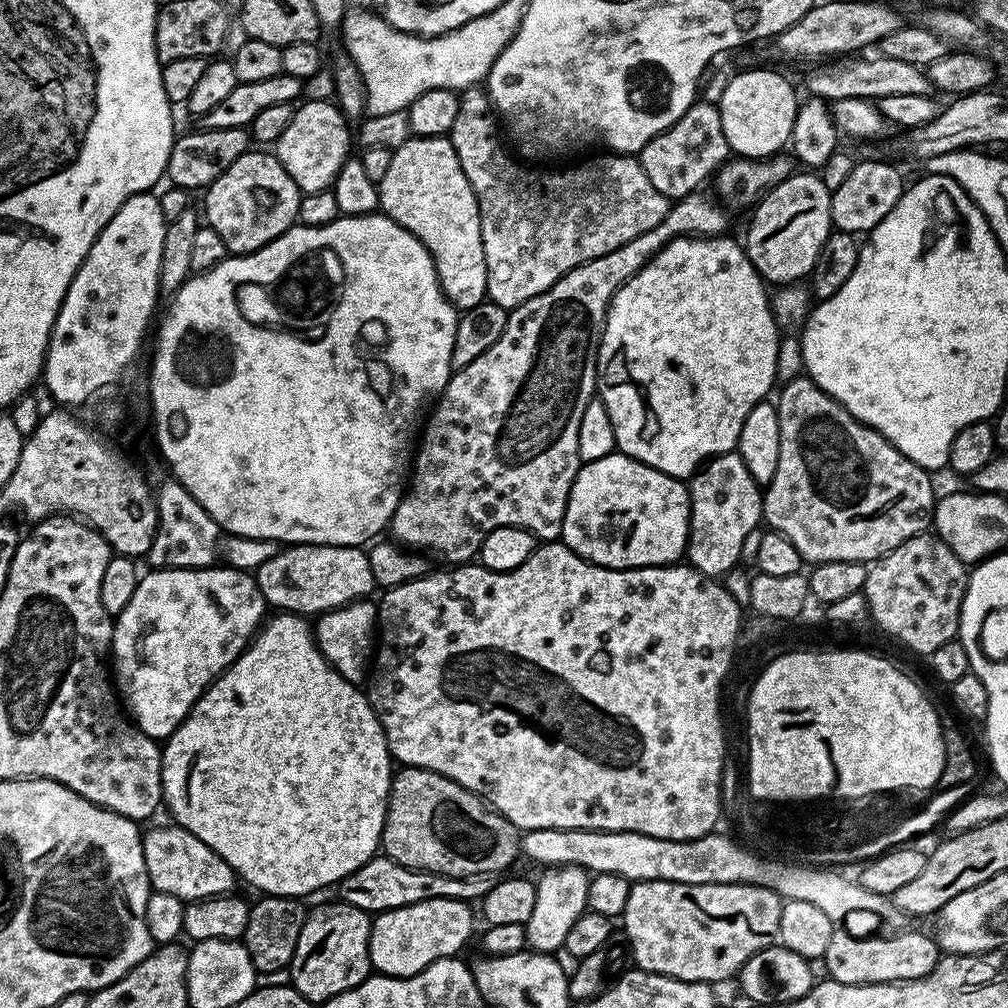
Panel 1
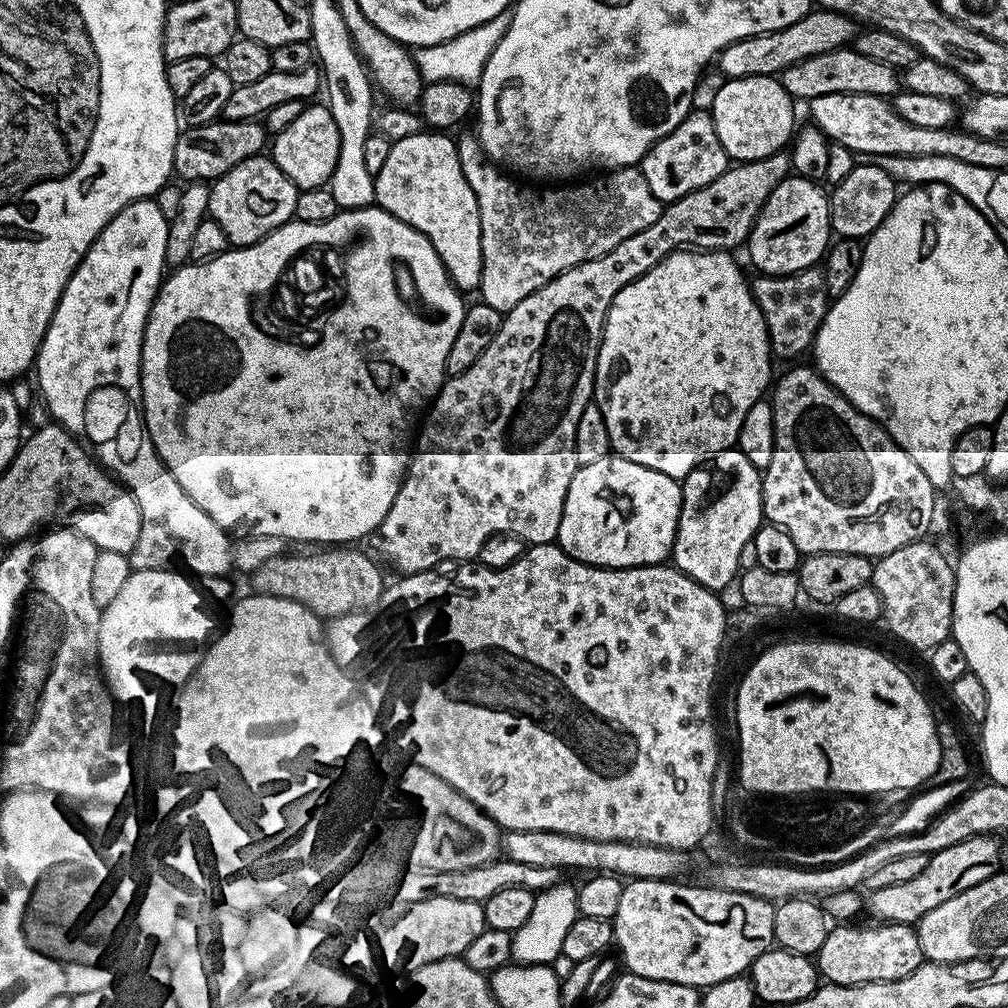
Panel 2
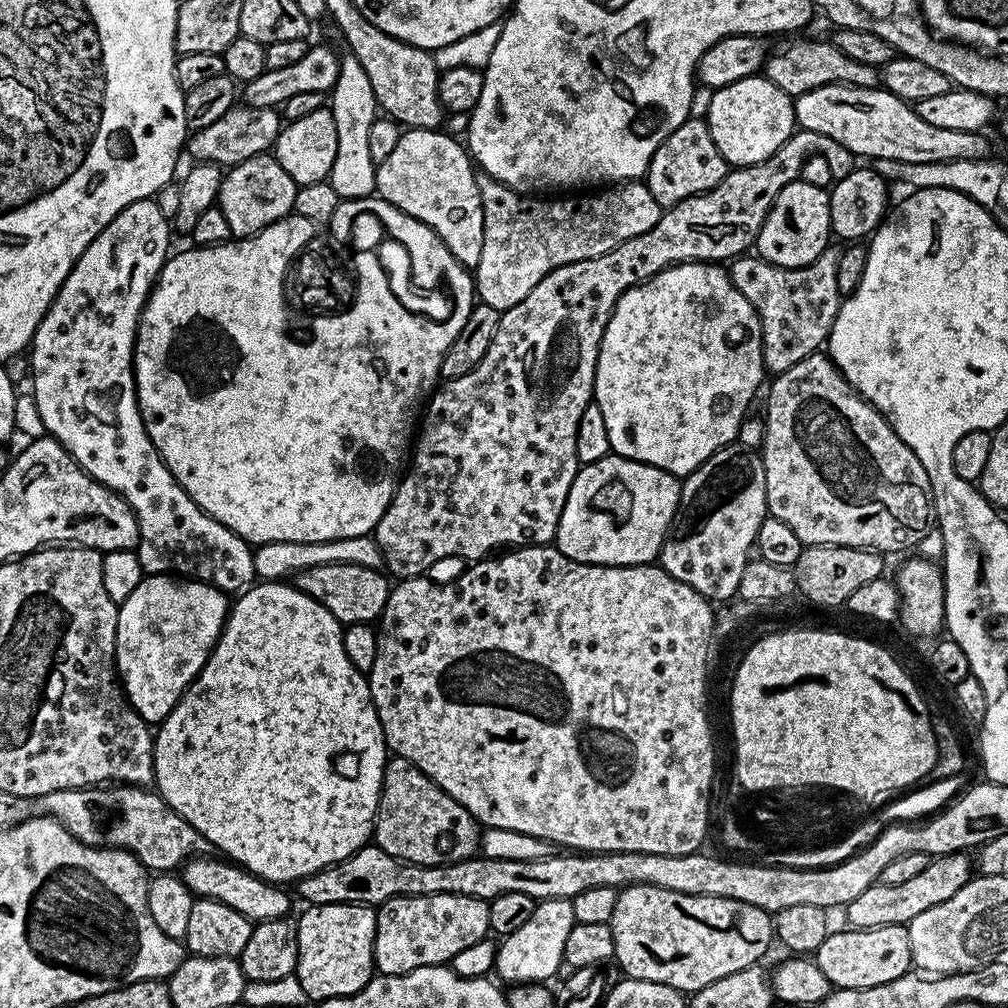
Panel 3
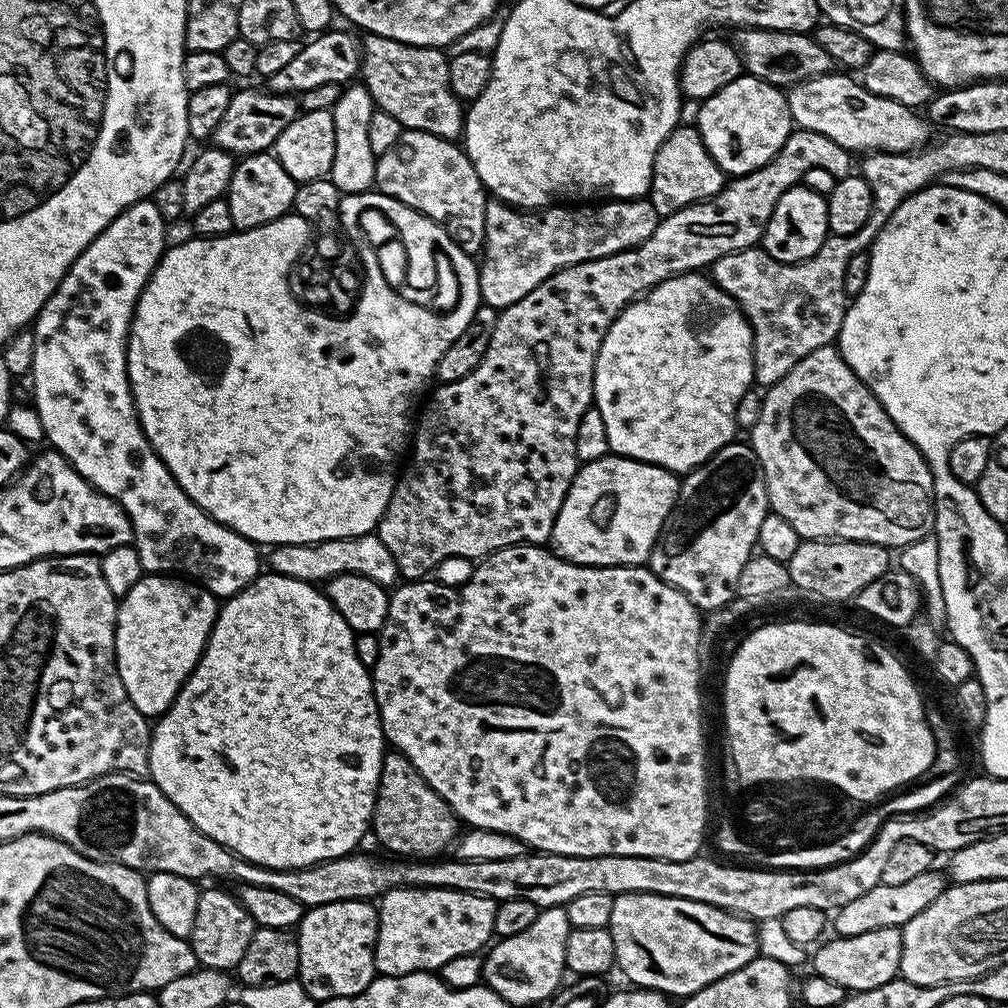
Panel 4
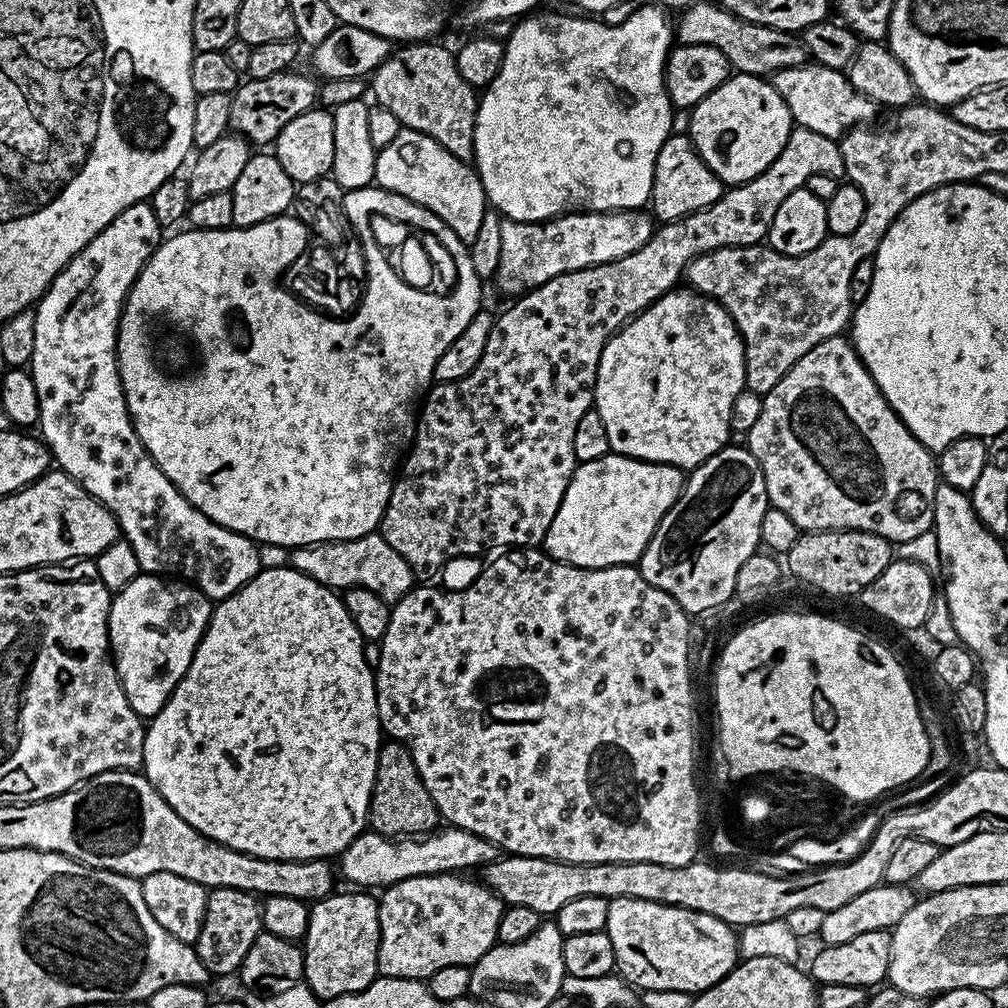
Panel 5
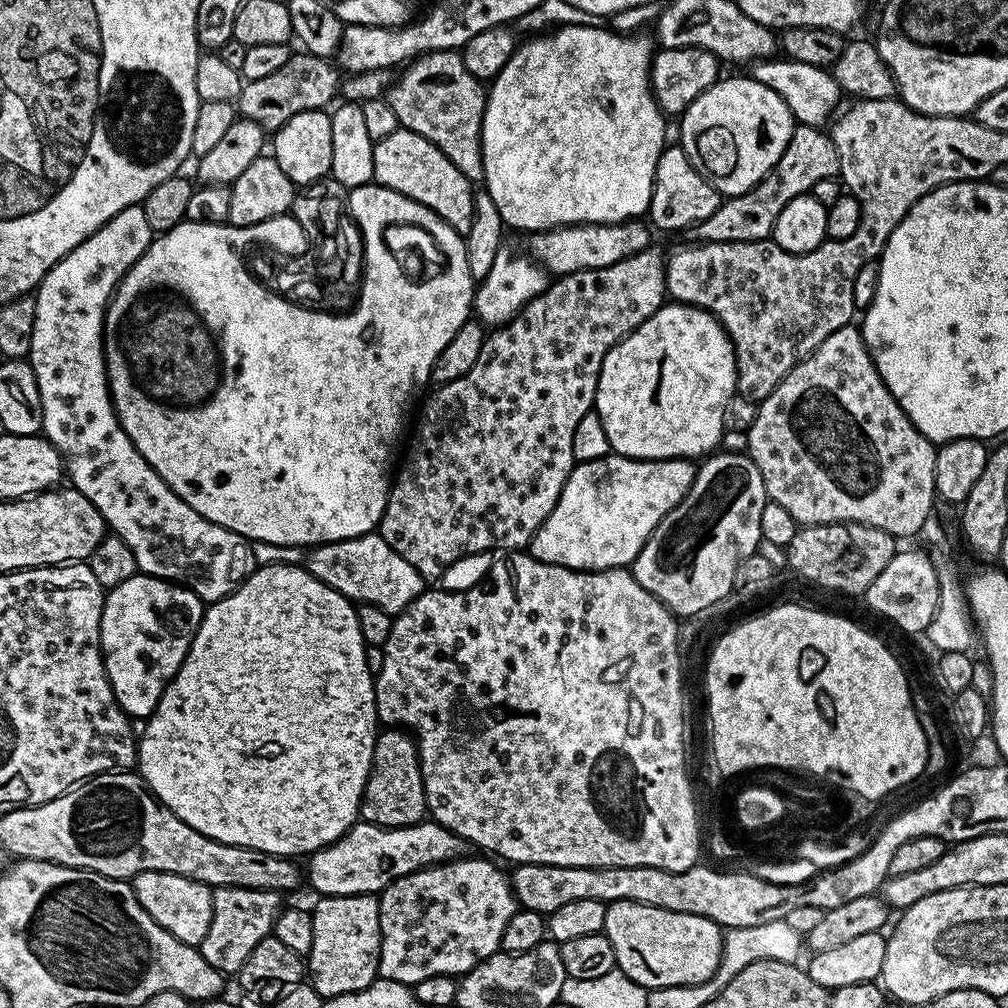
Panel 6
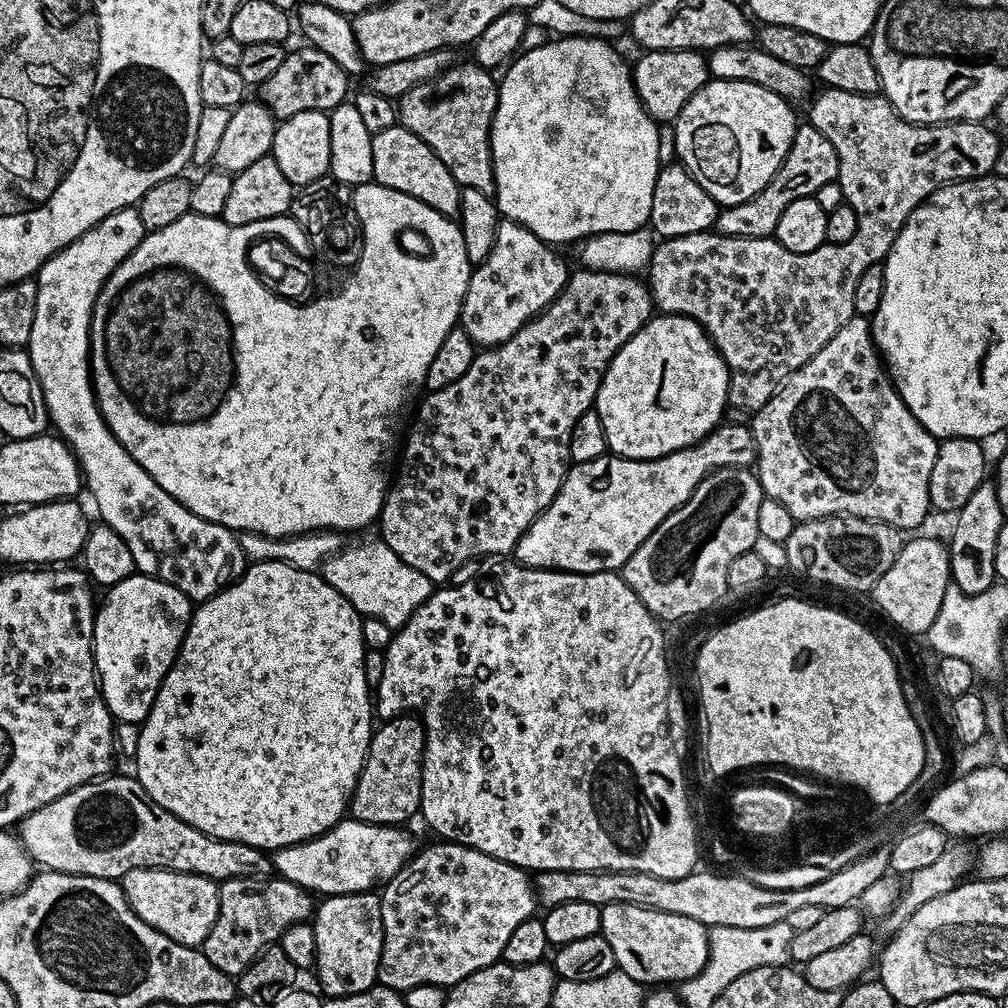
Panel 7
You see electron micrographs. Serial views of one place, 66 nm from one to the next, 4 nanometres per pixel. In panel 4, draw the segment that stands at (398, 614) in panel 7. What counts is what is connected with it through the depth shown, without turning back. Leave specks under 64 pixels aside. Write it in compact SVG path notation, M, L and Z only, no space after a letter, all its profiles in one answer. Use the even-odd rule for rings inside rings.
M376 534L334 538L317 544L277 544L269 552L272 553L266 556L266 564L271 571L286 578L298 578L307 584L319 585L338 574L349 572L362 574L362 578L370 578L383 588L391 589L400 576L398 566L394 562L394 554L386 550L386 542L382 542Z

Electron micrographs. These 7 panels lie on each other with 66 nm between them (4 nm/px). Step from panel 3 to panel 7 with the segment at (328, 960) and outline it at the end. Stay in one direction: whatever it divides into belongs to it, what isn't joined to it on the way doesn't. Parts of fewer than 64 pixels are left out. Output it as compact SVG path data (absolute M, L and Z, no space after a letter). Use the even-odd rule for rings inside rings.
M375 891L323 897L315 905L312 929L316 939L314 975L320 979L325 997L353 996L377 983L384 931L380 897Z

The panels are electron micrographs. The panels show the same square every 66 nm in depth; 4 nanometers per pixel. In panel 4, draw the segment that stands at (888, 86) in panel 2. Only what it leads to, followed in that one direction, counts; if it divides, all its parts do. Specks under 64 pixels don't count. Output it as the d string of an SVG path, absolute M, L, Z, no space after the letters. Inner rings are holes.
M769 28L735 29L734 43L740 60L744 63L744 72L775 88L787 90L793 84L806 82L810 78L824 76L833 71L834 65L830 54L818 46L815 35L806 32L787 32Z

